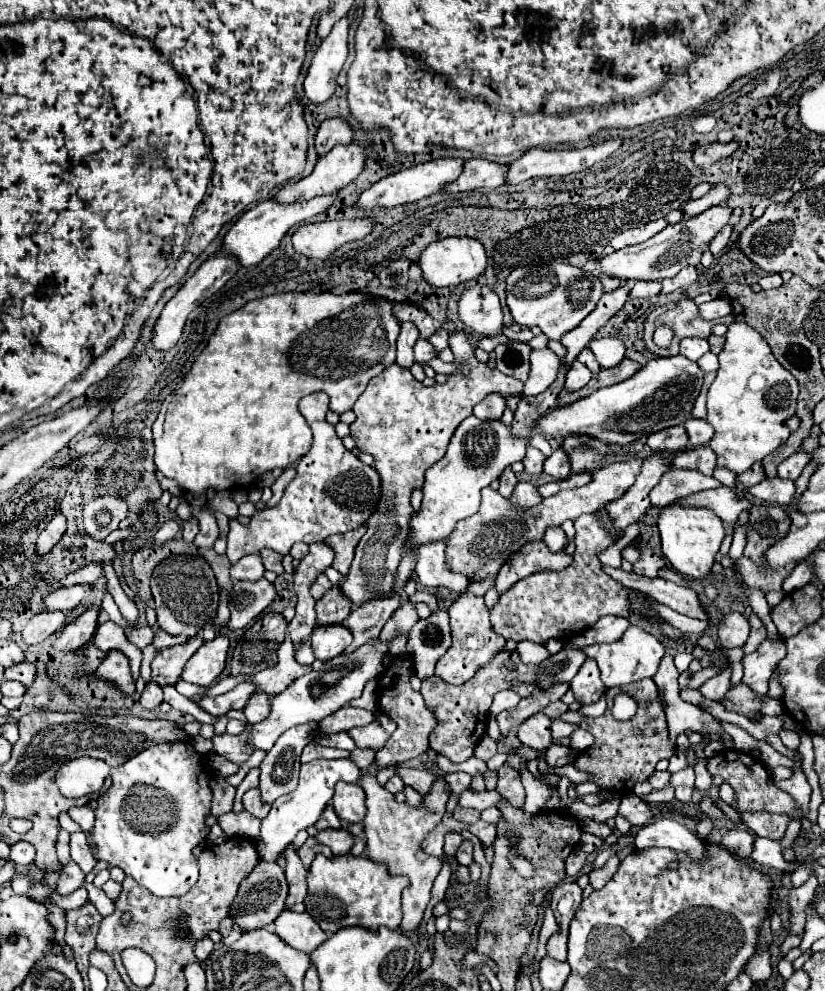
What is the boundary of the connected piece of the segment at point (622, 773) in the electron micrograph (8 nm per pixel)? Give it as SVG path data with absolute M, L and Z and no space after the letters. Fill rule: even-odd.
M651 678L627 684L623 688L609 688L605 692L607 706L613 706L613 698L619 694L619 690L629 692L637 704L637 714L627 720L619 722L611 716L611 712L605 712L599 718L583 718L579 724L583 730L591 732L595 736L595 744L587 750L583 750L583 770L593 776L593 782L603 786L605 790L615 790L619 794L629 794L635 784L647 780L655 772L655 764L663 758L671 758L673 746L669 742L669 730L667 720L661 710L661 704L657 700L657 686Z

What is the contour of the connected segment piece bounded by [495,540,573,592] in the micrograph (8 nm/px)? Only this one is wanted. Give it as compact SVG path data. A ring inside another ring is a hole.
M533 540L527 542L521 550L517 550L503 566L501 572L497 574L497 584L495 590L497 592L505 592L509 590L513 584L517 584L519 580L535 574L535 572L543 572L543 570L565 570L569 564L573 562L573 556L565 554L563 550L559 552L551 552L545 542L541 540Z

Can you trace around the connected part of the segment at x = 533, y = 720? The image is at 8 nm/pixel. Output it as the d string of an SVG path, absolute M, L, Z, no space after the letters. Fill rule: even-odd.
M543 712L529 716L519 724L517 738L531 748L547 750L551 746L551 720Z

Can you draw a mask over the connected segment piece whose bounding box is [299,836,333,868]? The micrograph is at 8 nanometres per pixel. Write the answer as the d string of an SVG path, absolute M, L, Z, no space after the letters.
M309 836L307 838L307 842L299 848L299 858L301 858L301 862L305 864L305 868L309 868L309 864L311 864L311 860L315 858L315 854L323 854L323 856L333 856L331 854L331 850L329 850L329 846L325 846L325 844L319 844L313 836Z

